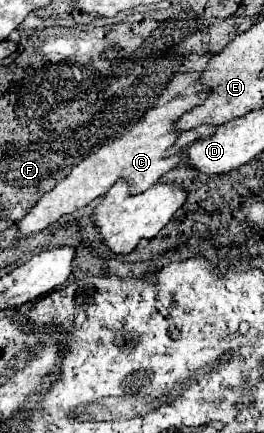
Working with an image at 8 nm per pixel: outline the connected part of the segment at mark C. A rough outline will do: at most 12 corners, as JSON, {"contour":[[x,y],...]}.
{"contour":[[210,91],[150,109],[126,135],[80,161],[20,223],[40,233],[120,179],[152,187],[182,159],[164,153],[178,119]]}

